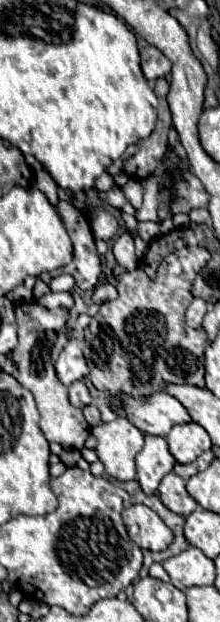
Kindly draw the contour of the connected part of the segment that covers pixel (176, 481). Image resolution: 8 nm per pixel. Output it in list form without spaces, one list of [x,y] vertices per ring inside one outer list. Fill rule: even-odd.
[[[167,473],[161,479],[157,493],[159,493],[159,499],[163,501],[163,505],[169,507],[177,515],[187,517],[189,513],[193,513],[197,509],[197,501],[185,489],[185,481],[175,473]]]

